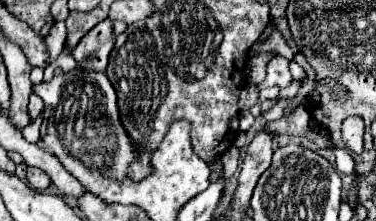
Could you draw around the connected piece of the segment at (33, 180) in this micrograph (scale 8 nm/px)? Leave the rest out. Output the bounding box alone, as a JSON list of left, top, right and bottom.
[26,168,50,190]

